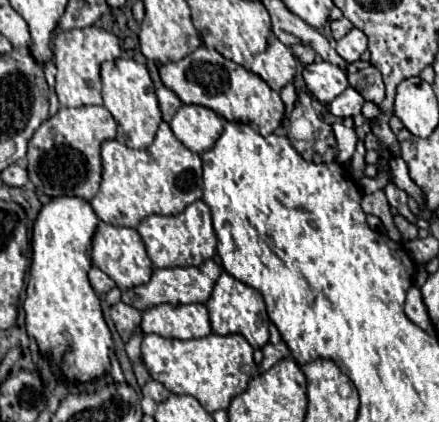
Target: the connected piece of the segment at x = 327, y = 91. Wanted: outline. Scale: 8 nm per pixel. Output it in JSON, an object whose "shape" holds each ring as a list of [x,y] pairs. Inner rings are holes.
{"shape":[[[313,62],[305,66],[303,80],[305,80],[307,90],[321,104],[329,104],[335,96],[339,96],[349,86],[345,70],[329,62]]]}

